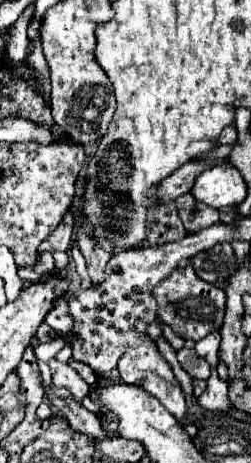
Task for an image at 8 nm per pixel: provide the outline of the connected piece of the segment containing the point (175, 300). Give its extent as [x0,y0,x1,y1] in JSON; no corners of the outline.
[154,265,226,341]

